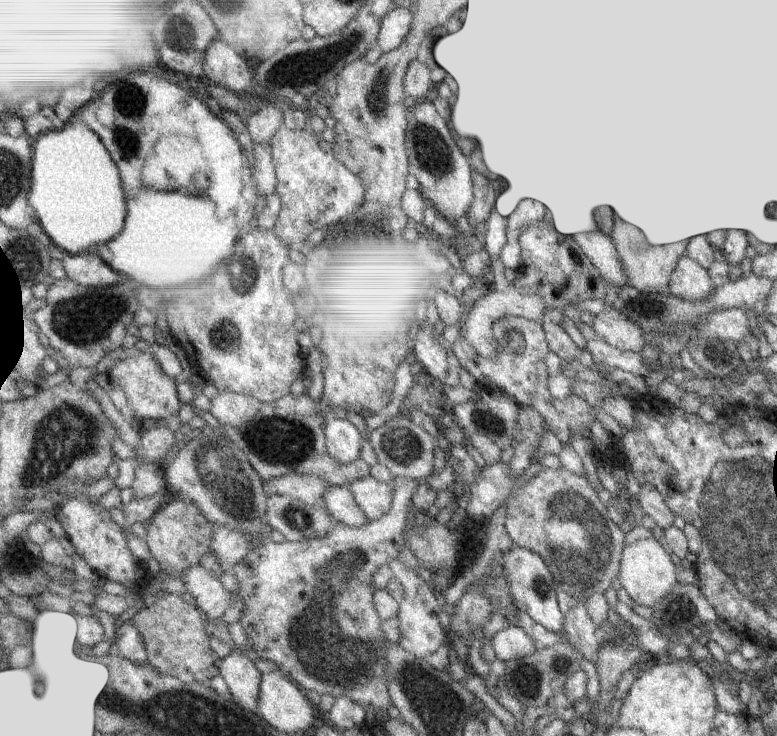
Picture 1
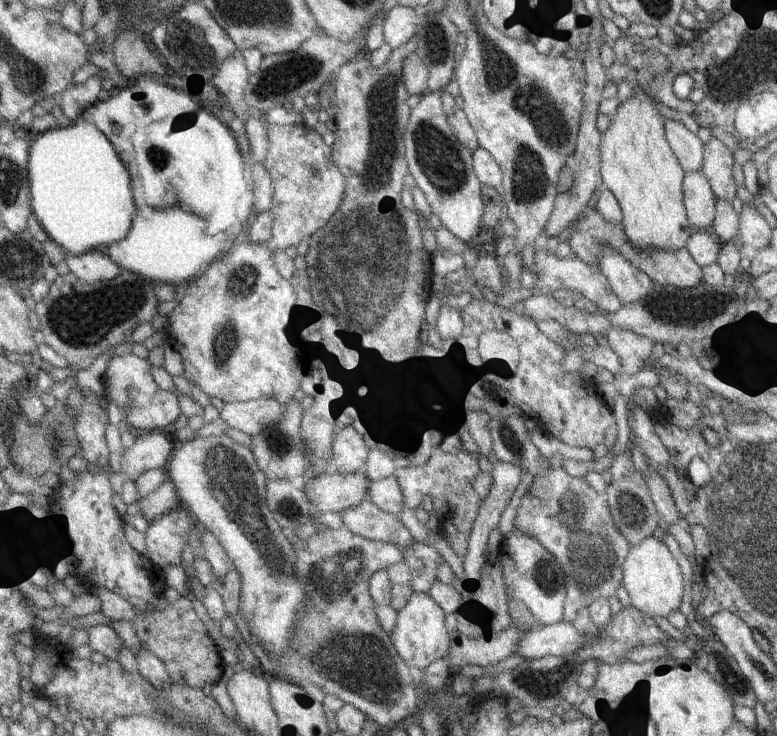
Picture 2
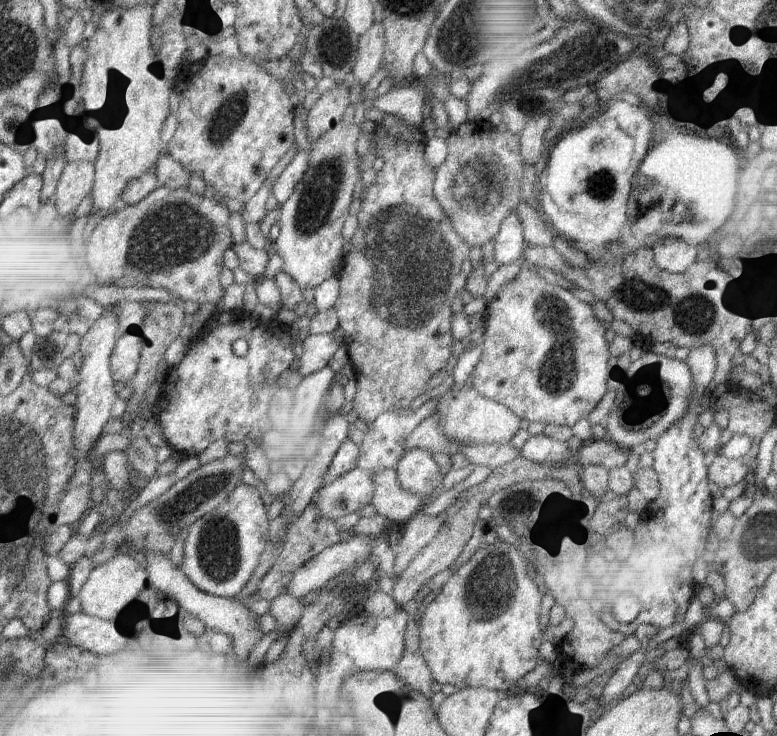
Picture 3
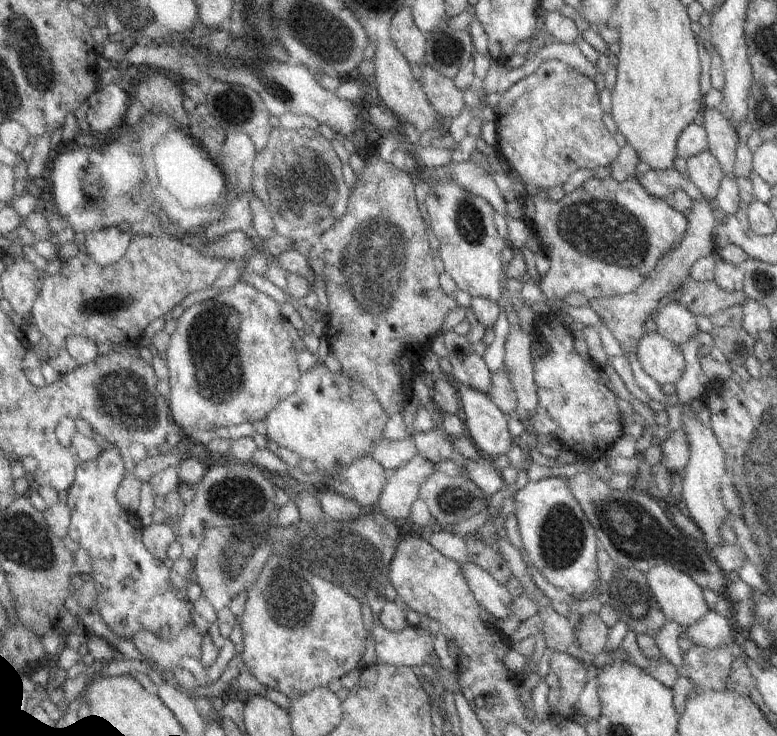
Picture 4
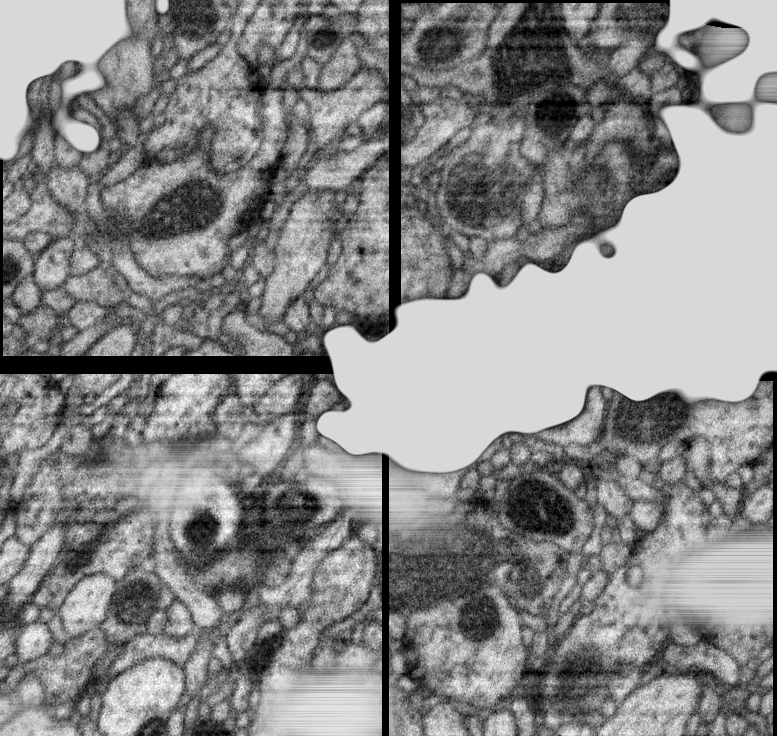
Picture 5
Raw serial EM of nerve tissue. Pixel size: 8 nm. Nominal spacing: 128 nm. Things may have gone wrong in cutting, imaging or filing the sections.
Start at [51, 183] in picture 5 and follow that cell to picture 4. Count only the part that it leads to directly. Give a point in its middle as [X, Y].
[624, 316]

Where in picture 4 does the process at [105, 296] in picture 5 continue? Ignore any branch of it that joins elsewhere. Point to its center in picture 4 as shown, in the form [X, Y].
[705, 298]

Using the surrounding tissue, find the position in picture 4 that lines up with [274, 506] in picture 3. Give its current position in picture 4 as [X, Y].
[502, 506]

